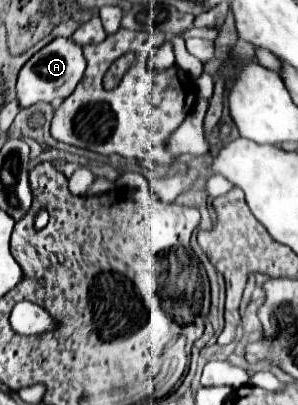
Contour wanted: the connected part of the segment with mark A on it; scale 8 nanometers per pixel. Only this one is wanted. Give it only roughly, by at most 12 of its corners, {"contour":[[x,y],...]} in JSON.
{"contour":[[52,40],[20,70],[18,102],[66,98],[82,80],[82,48]]}

